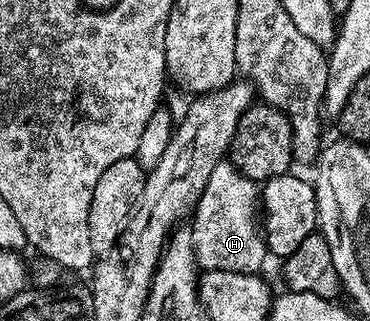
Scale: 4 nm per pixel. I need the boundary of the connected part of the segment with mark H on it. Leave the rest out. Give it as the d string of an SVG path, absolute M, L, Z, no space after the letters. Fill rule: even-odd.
M224 161L213 165L213 174L193 208L189 226L195 260L203 271L232 271L233 273L259 273L263 262L269 259L269 248L261 234L261 223L255 220L255 206L261 203L261 191L232 164ZM195 217L195 220L193 220Z

